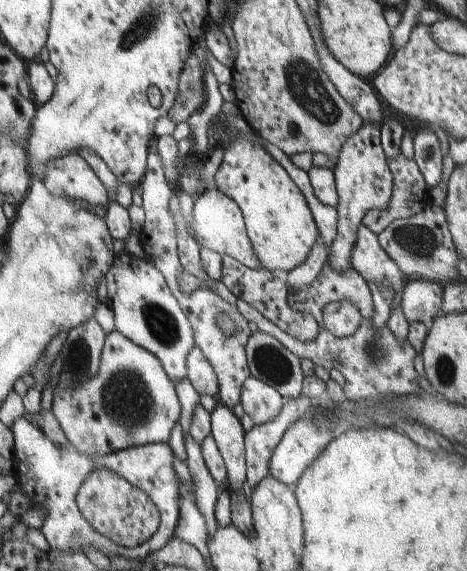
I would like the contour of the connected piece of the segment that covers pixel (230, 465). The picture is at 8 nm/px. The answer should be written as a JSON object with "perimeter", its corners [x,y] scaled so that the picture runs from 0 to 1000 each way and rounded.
{"perimeter":[[[478,704],[465,708],[452,722],[452,760],[463,769],[486,816],[488,848],[501,865],[529,841],[529,799],[525,760],[518,739],[505,732],[497,716]]]}

